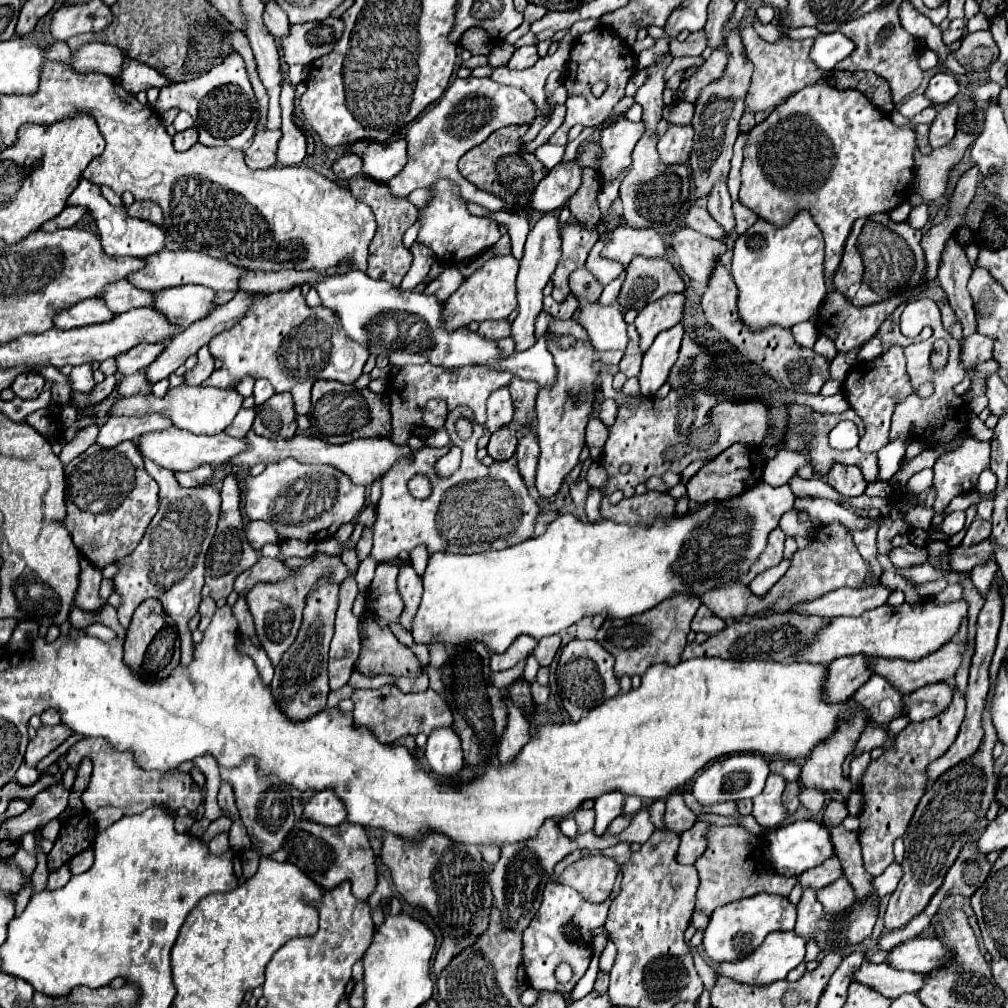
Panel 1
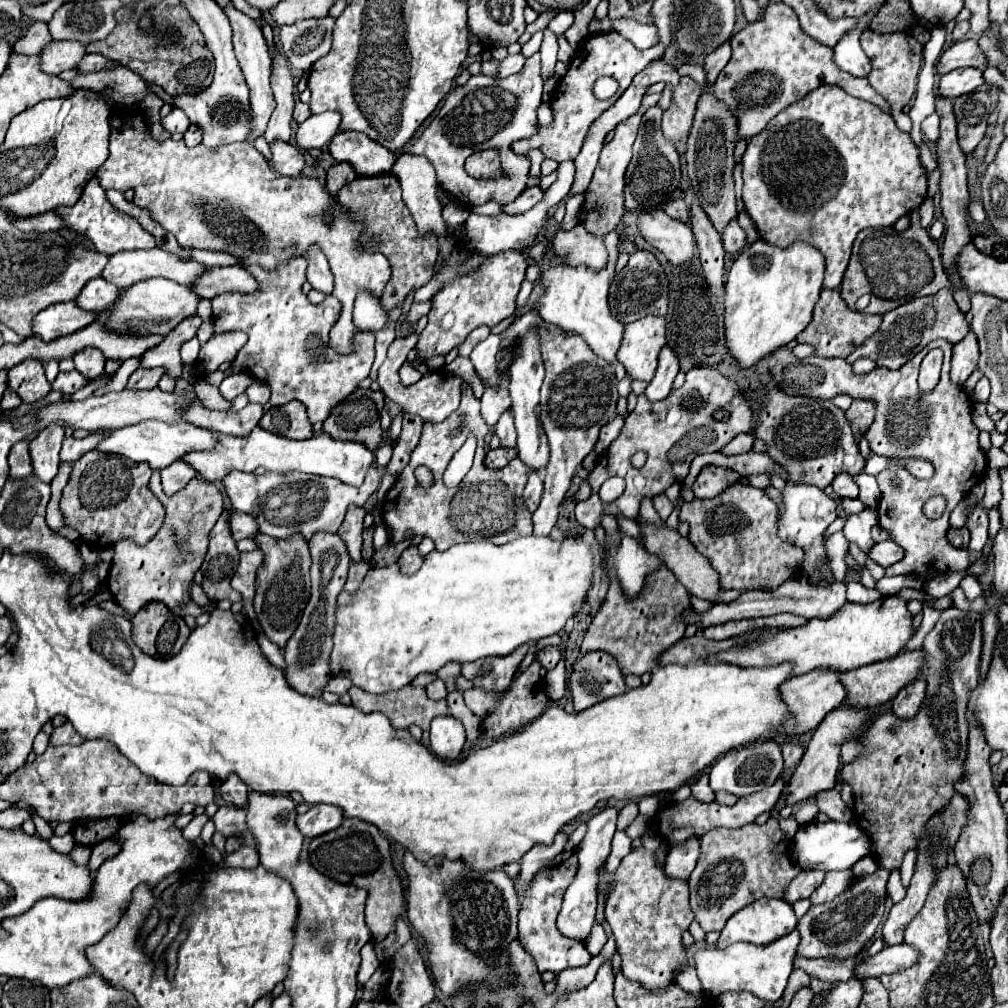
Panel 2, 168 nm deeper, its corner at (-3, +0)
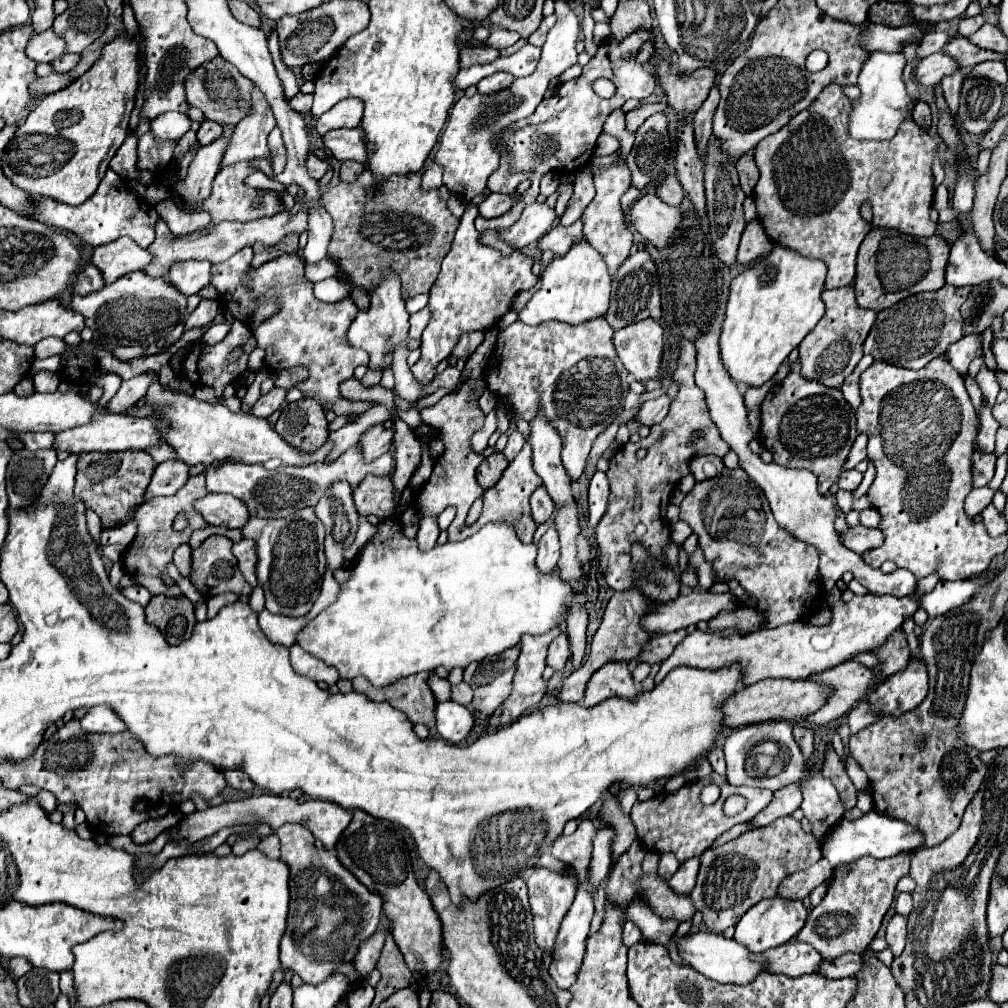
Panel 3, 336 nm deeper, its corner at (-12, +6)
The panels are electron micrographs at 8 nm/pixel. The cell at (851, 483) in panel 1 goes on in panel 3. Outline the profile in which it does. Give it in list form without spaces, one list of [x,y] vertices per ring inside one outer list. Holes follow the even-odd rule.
[[[843,470],[841,476],[839,476],[839,488],[843,490],[855,490],[863,480],[863,474],[857,472],[857,470]]]

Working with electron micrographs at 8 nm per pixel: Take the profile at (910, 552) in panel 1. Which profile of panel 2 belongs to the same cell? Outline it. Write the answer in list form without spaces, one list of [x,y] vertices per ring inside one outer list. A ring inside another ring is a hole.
[[[892,540],[874,542],[872,548],[868,550],[868,558],[872,558],[876,564],[886,568],[886,566],[892,566],[894,562],[898,562],[902,558],[902,548],[898,544],[894,544]]]

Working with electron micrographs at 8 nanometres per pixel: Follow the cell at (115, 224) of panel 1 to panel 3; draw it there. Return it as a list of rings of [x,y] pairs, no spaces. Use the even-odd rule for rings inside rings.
[[[109,170],[105,174],[105,178],[101,180],[95,194],[79,206],[67,206],[63,202],[55,202],[55,200],[43,198],[43,196],[41,198],[35,196],[33,200],[35,200],[35,212],[33,212],[35,220],[51,224],[55,228],[65,228],[65,230],[81,236],[83,242],[87,242],[91,246],[103,246],[103,244],[115,242],[121,236],[129,236],[139,246],[147,248],[155,240],[155,222],[159,218],[155,208],[149,202],[143,202],[141,198],[131,194],[127,190],[127,186],[123,184],[123,180],[113,170]]]

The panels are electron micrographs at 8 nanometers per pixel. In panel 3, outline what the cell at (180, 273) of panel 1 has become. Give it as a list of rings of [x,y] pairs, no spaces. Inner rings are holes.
[[[123,236],[115,240],[115,244],[111,242],[105,246],[97,246],[91,262],[103,272],[105,282],[111,284],[133,270],[143,270],[147,264],[151,264],[151,260],[153,258],[149,250],[139,248],[139,244]]]

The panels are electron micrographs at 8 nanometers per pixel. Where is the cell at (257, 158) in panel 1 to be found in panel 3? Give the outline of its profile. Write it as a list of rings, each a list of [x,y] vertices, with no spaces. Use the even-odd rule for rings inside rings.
[[[309,152],[309,156],[307,156],[307,172],[309,172],[309,176],[319,180],[325,174],[327,168],[329,168],[329,164],[325,160],[319,160],[313,152]]]

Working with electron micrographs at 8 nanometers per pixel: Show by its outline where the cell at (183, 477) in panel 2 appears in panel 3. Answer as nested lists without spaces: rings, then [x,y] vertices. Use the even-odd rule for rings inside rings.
[[[177,458],[167,460],[155,468],[155,476],[151,478],[145,498],[173,496],[175,492],[179,492],[185,486],[187,480],[189,480],[189,466]]]

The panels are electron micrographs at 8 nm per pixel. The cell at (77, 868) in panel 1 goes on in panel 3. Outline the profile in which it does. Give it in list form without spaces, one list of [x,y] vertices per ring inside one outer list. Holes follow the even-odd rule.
[[[173,810],[169,812],[167,816],[159,818],[159,820],[145,820],[141,822],[133,832],[131,832],[131,838],[135,844],[147,844],[147,842],[153,842],[163,830],[175,826],[179,820],[183,818],[183,814],[179,810]]]

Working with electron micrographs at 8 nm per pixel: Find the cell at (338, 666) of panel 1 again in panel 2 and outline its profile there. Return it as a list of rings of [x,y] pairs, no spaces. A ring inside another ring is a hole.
[[[352,504],[348,508],[348,514],[346,514],[340,530],[338,530],[338,534],[346,542],[348,552],[350,552],[350,556],[352,556],[354,562],[358,562],[362,558],[360,556],[360,548],[362,548],[362,520],[364,520],[364,516],[366,516],[364,506]]]

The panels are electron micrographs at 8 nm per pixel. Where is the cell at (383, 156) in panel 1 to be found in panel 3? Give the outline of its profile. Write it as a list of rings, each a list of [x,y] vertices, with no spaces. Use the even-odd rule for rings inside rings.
[[[363,128],[331,130],[323,136],[323,142],[331,150],[331,154],[341,162],[357,160],[357,162],[367,164],[369,160],[369,146],[367,146]]]

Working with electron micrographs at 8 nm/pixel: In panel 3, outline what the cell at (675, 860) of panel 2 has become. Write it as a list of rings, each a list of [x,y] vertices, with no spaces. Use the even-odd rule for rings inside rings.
[[[691,858],[691,860],[683,862],[679,866],[679,870],[671,876],[669,886],[675,888],[675,892],[679,892],[679,894],[689,894],[691,888],[695,886],[697,870],[699,870],[699,858]]]

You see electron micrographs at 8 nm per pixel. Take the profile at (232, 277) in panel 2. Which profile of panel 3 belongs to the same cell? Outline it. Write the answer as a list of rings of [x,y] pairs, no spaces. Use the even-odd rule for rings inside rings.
[[[191,260],[175,264],[167,278],[175,288],[179,288],[185,296],[197,294],[201,288],[211,284],[211,262],[207,260]]]

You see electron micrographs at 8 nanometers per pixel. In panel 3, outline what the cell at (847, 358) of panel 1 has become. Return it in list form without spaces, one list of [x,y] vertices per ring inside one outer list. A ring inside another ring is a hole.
[[[945,284],[941,290],[913,294],[893,308],[879,312],[873,330],[863,344],[863,352],[871,354],[875,360],[883,360],[887,364],[903,366],[909,370],[927,366],[927,362],[943,354],[949,344],[963,338],[963,316],[959,308],[967,300],[969,292],[971,288],[967,286],[955,288]]]

